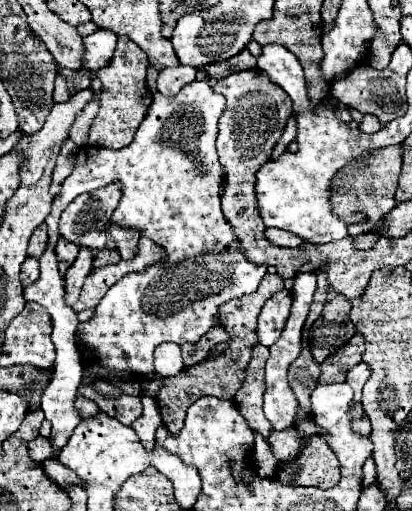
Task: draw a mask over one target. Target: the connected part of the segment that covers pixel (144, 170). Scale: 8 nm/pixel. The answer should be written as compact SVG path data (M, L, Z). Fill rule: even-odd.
M207 80L185 85L173 98L155 92L133 142L121 150L81 146L75 158L75 170L65 178L61 192L53 200L51 214L45 220L49 242L39 258L41 276L35 284L25 288L25 300L45 304L45 296L57 296L57 288L61 288L63 280L55 258L55 244L61 238L59 216L69 202L89 192L89 188L119 182L123 196L111 222L123 228L135 228L141 236L151 238L167 252L165 266L155 266L143 274L127 274L119 280L87 322L79 324L75 310L67 306L49 312L53 324L51 342L55 344L57 358L53 380L43 392L41 410L53 424L51 442L57 454L81 420L79 410L75 410L75 396L83 370L87 374L97 372L101 378L109 378L109 372L119 370L135 376L153 373L155 346L161 342L195 344L215 324L217 308L231 298L251 294L267 272L267 266L251 264L243 258L235 234L221 212L223 166L215 150L215 136L223 110L225 98L214 92ZM75 342L83 354L93 354L83 360L83 366Z

